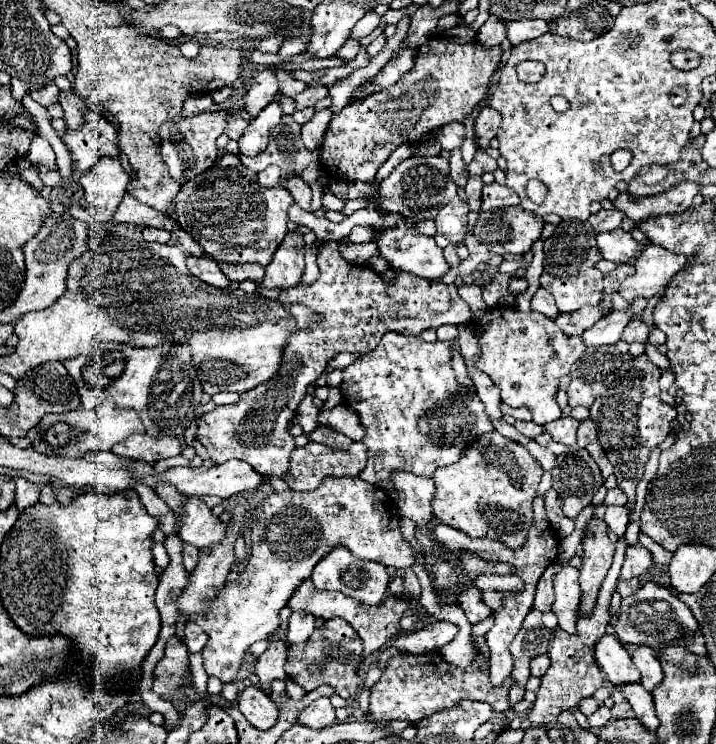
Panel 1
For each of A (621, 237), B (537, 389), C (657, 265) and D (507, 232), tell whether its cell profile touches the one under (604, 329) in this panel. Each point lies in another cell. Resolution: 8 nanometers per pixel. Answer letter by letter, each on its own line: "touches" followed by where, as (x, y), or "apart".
A: apart
B: touches (583, 342)
C: touches (638, 298)
D: apart

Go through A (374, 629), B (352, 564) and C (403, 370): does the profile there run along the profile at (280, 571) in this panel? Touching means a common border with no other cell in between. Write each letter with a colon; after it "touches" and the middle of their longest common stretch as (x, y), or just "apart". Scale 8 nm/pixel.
A: touches (295, 589)
B: touches (351, 554)
C: touches (379, 487)

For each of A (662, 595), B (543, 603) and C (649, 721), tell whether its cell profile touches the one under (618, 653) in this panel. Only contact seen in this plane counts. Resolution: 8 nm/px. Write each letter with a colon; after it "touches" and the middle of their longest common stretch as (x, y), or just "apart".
A: touches (618, 638)
B: apart
C: touches (627, 683)

